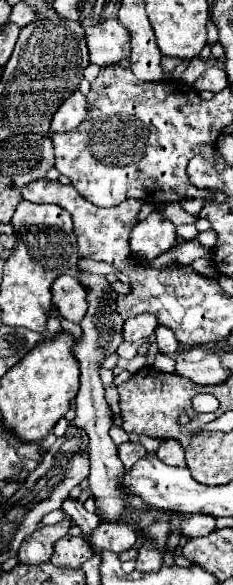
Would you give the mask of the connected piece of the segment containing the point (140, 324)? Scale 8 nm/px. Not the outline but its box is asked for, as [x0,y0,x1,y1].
[121,313,159,343]

